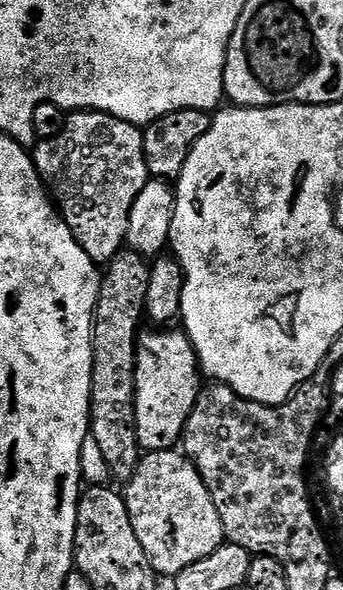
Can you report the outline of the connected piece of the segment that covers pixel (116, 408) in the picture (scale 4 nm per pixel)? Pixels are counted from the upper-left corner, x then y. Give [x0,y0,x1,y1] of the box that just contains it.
[90,251,150,483]

